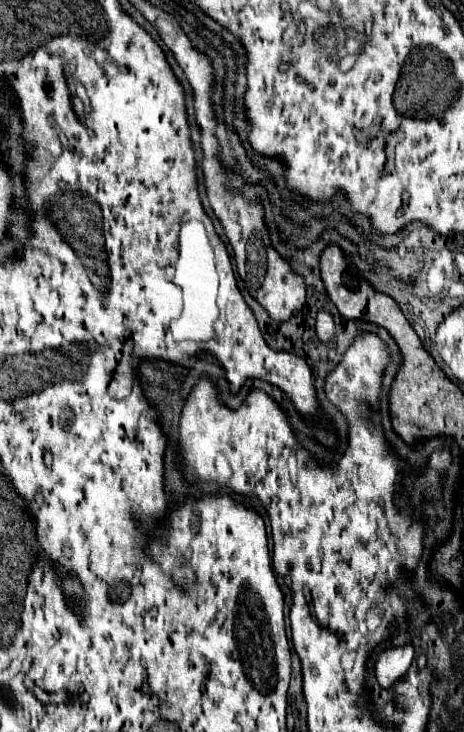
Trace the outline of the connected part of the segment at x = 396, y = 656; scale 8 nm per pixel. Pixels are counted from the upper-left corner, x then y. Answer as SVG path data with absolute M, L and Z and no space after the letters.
M410 644L386 648L376 656L374 662L374 678L382 688L392 688L410 668L414 658L414 648Z

